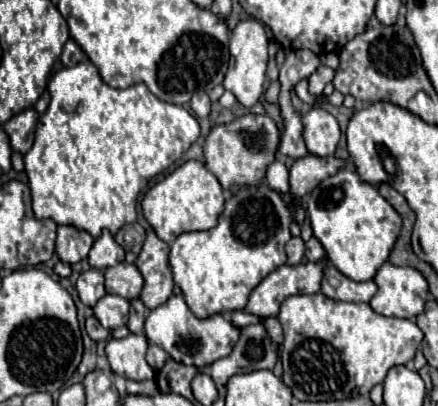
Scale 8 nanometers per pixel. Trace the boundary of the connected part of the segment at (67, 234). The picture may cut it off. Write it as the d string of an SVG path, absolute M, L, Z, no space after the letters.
M58 226L58 238L56 238L56 254L60 256L62 262L76 264L84 260L94 244L94 238L78 230L74 226Z

